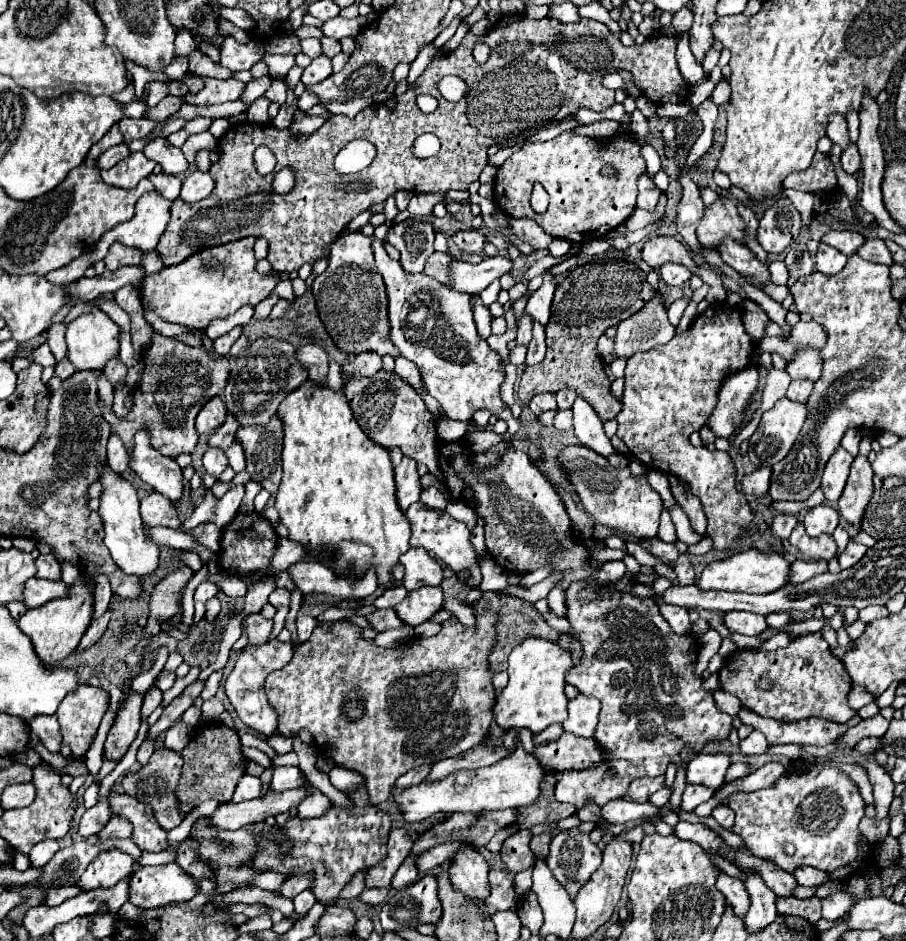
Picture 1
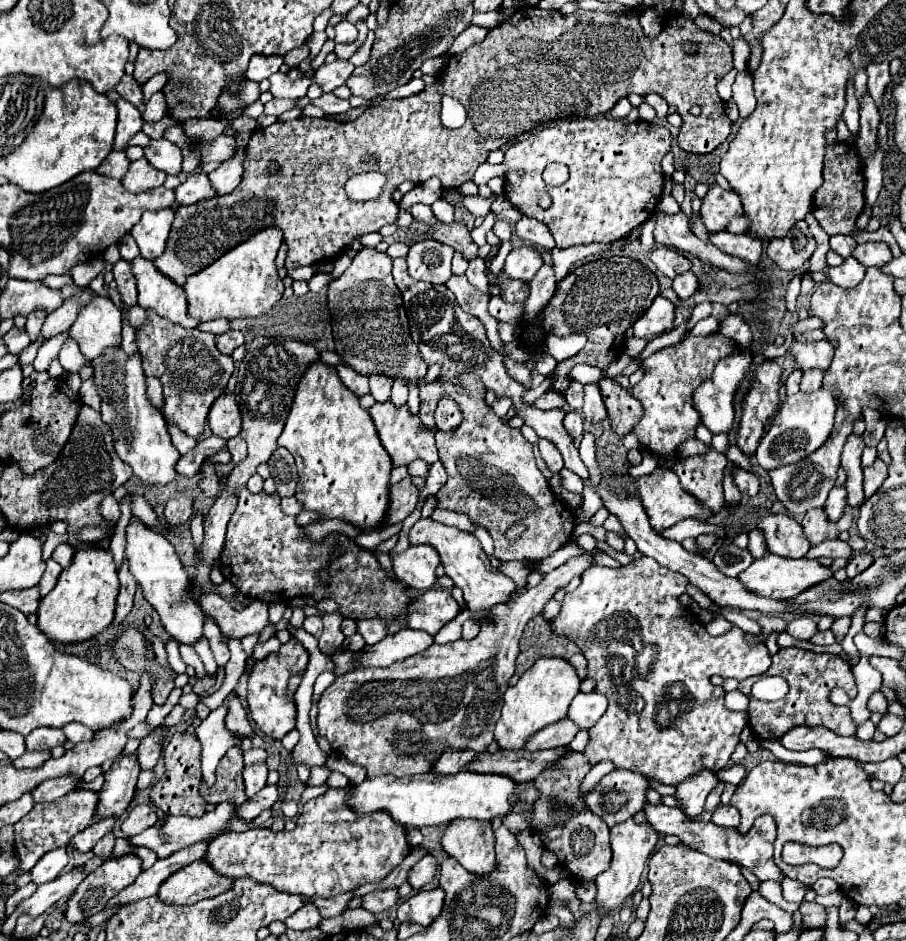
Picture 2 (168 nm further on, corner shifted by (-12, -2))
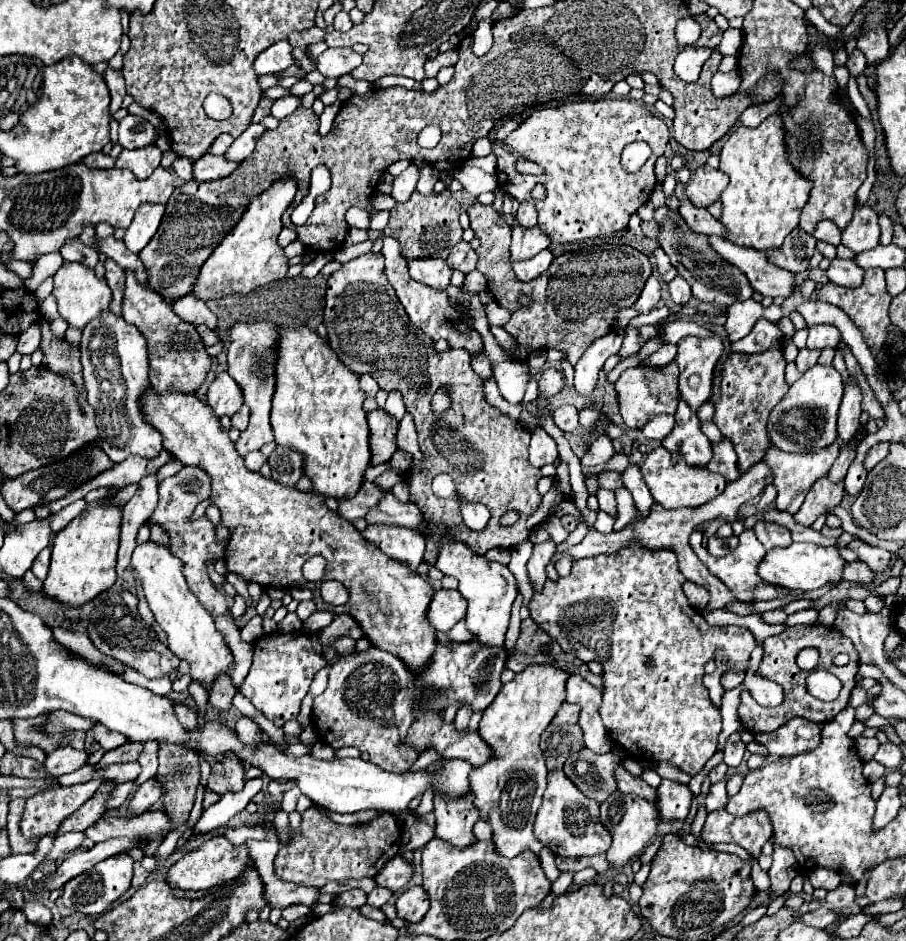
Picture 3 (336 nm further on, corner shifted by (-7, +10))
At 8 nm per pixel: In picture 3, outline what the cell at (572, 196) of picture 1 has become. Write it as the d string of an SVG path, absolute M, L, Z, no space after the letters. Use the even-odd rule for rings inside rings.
M603 98L603 100L583 100L583 102L569 102L557 108L543 108L533 112L527 120L521 122L517 130L513 130L505 138L505 146L511 148L505 150L503 146L493 146L493 152L497 156L497 178L499 188L507 194L511 194L519 202L535 204L539 212L539 228L559 244L577 242L583 238L595 238L595 236L611 236L613 232L627 226L629 216L635 214L651 196L655 188L655 162L665 152L665 146L669 142L669 130L667 124L655 116L651 110L647 110L641 102L635 100L619 100L619 98ZM645 140L651 146L649 160L641 166L639 172L627 174L621 164L619 156L625 144ZM523 156L531 162L537 162L545 172L539 175L521 174L515 170L515 160ZM541 182L547 188L547 198L541 202L531 200L531 188Z

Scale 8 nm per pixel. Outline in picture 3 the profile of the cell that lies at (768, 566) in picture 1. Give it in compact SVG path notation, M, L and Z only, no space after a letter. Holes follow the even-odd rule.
M791 544L787 548L771 548L767 550L765 558L759 562L757 574L771 584L785 586L785 588L799 588L799 590L815 590L827 582L839 584L845 560L839 556L835 546L817 546L817 544Z

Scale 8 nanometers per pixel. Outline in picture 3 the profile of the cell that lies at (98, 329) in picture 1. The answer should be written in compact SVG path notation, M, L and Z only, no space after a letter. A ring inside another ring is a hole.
M65 262L55 274L53 274L53 296L59 306L59 314L69 322L73 328L85 328L93 318L99 318L101 312L105 312L111 304L111 290L103 280L97 280L95 272L85 268L79 262Z

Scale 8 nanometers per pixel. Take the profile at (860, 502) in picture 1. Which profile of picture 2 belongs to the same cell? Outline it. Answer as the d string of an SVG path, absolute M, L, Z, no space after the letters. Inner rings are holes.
M876 458L876 462L864 470L864 496L866 498L870 498L876 492L876 488L880 488L880 484L886 480L886 474L888 474L888 466L880 458Z

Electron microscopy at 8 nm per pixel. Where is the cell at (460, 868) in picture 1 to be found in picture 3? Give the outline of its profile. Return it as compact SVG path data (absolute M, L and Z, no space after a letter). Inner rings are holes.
M435 794L433 812L437 838L457 848L467 848L477 842L473 836L473 824L479 820L479 810L473 804L473 794L467 794L463 802L443 802L443 796Z

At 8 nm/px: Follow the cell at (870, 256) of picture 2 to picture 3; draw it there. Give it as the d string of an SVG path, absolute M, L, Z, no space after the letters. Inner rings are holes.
M857 206L853 212L851 224L843 230L843 240L847 248L851 248L855 254L863 250L871 250L879 246L879 224L877 224L877 214L873 212L871 206Z

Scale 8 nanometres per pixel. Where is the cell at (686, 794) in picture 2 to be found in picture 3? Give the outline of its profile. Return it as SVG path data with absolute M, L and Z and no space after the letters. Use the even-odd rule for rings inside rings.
M663 780L661 786L657 788L657 794L659 794L657 810L663 820L687 818L693 802L693 792L689 790L687 784L681 784L675 780Z

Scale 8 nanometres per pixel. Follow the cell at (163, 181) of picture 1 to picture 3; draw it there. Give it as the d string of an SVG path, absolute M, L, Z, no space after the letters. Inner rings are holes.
M205 154L193 164L193 180L197 182L211 182L229 176L239 164L227 162L223 156L213 156Z

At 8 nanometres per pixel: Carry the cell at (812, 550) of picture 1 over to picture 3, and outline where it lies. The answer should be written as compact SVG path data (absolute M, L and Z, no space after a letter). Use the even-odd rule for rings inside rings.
M821 478L815 482L815 486L807 492L805 500L795 520L804 526L810 527L821 514L826 514L827 509L839 506L843 502L845 490L843 484L835 486L833 482L827 482L827 478ZM841 490L841 492L839 492ZM807 518L807 520L805 520Z

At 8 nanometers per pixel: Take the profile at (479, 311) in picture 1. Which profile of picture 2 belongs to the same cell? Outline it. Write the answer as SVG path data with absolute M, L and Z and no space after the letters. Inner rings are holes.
M474 258L470 260L468 264L468 270L466 270L466 278L472 286L476 286L480 292L488 292L488 278L486 278L486 264L482 258Z

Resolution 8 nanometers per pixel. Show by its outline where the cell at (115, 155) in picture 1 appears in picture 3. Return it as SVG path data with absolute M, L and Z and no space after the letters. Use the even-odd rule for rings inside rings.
M91 154L87 158L83 158L83 164L89 168L113 168L115 166L115 158L111 158L109 154Z

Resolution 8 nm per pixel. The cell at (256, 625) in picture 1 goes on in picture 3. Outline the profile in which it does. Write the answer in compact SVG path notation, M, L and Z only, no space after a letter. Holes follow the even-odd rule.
M181 468L175 476L165 478L159 484L159 504L155 508L155 514L151 516L153 522L161 524L169 536L171 536L171 544L169 549L179 560L183 560L185 564L185 578L187 584L191 586L191 592L199 598L199 602L203 604L203 608L213 616L229 616L229 606L227 606L227 598L223 592L219 592L219 588L213 586L213 582L207 576L205 570L205 562L211 558L221 558L223 556L223 544L217 542L215 538L215 526L209 522L207 518L200 518L191 521L191 514L195 510L195 506L204 500L207 500L207 494L211 490L211 480L207 480L207 474L203 474L203 470L195 470L195 468ZM191 484L191 486L189 486Z

